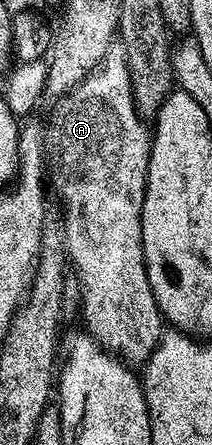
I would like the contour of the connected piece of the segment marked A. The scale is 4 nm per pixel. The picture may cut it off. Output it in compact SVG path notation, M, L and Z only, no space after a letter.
M111 51L107 53L97 69L92 70L82 81L63 93L66 94L55 103L54 110L50 113L50 126L47 124L44 129L44 153L48 158L49 184L50 181L54 184L54 189L58 192L59 199L62 200L62 209L66 212L62 217L63 230L61 229L64 234L64 253L69 264L71 261L75 271L78 272L78 289L82 292L82 317L86 320L84 329L106 352L113 353L115 357L127 363L135 363L134 361L142 363L153 353L154 346L158 344L158 338L164 332L164 318L159 313L158 304L152 295L152 287L148 283L146 264L142 254L142 203L146 194L146 171L150 162L152 133L147 126L146 129L142 126L144 124L143 118L134 107L134 92L132 91L125 52Z

